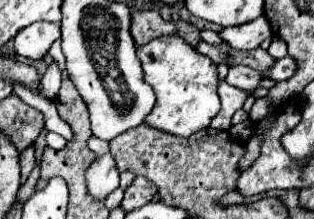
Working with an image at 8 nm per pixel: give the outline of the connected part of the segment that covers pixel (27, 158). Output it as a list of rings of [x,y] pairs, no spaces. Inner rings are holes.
[[[30,145],[28,149],[24,149],[24,151],[20,153],[20,181],[22,181],[22,183],[28,179],[30,171],[34,169],[34,165],[36,165],[36,159],[34,159],[34,147]]]

